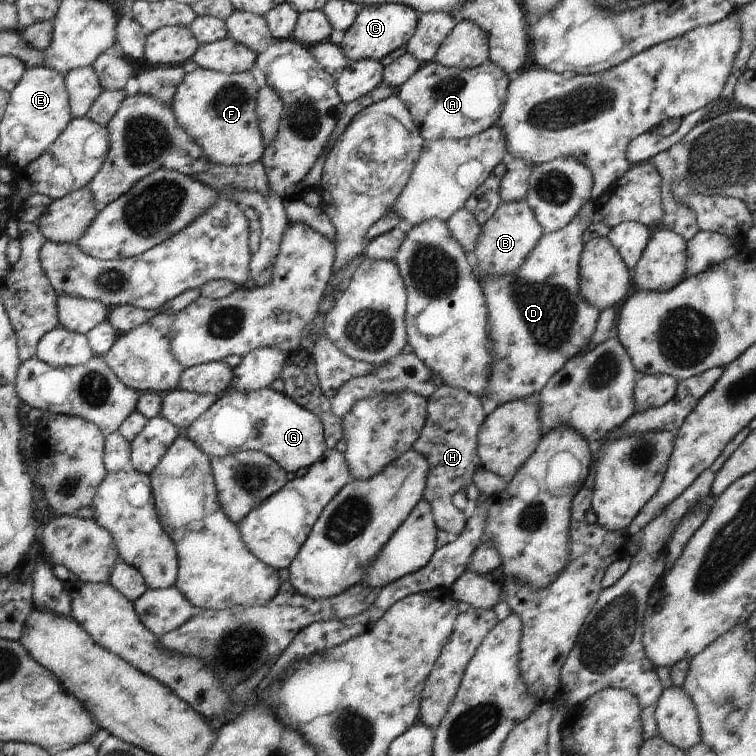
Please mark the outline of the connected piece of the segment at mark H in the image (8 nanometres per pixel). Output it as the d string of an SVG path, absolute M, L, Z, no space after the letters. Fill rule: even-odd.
M442 385L427 400L426 422L418 440L413 444L412 450L425 456L430 464L422 498L432 507L436 526L439 530L448 532L451 538L460 536L466 528L466 516L452 504L452 496L472 484L474 470L483 466L478 456L477 442L478 428L485 418L486 414L478 397L462 388Z

